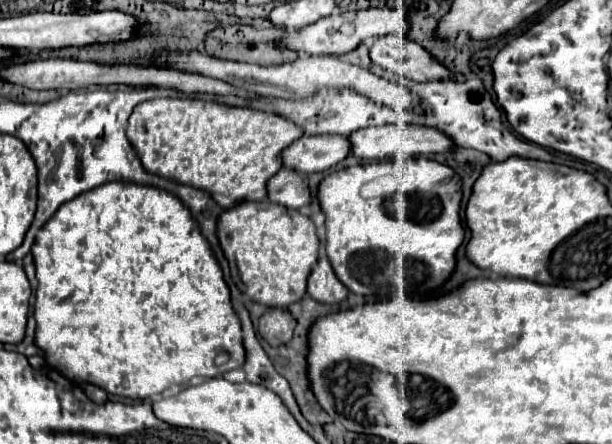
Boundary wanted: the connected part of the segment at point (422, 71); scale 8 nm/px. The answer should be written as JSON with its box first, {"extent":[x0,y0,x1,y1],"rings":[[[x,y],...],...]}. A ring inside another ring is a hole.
{"extent":[370,34,464,82],"rings":[[[398,34],[376,38],[370,44],[370,58],[372,64],[378,64],[384,70],[412,78],[414,82],[428,82],[434,78],[454,78],[454,80],[464,78],[444,68],[418,42]]]}

